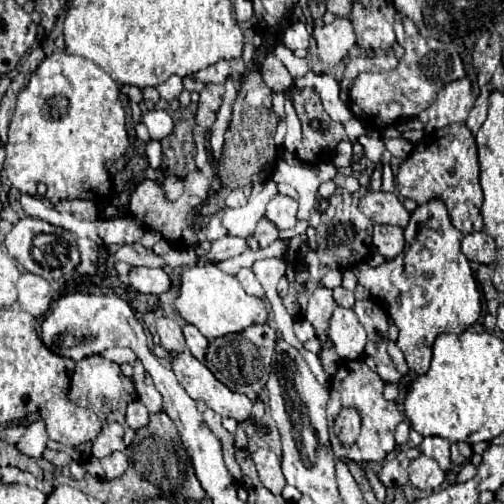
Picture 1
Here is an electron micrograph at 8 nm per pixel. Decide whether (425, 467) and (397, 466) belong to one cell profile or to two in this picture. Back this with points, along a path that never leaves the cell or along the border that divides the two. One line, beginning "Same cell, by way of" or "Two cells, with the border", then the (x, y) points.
Two cells, with the border (408, 487), (409, 464), (415, 458), (418, 458), (421, 454)

